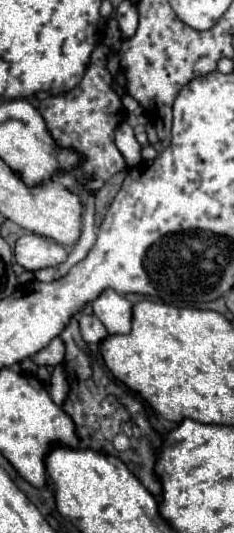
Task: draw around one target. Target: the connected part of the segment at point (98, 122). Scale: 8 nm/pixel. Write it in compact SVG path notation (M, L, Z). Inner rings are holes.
M98 45L92 53L90 67L88 67L86 75L82 77L82 81L72 91L68 91L66 95L48 97L38 107L52 137L54 137L54 141L60 147L72 147L84 155L84 161L74 171L74 175L76 177L80 177L80 175L92 175L94 177L86 185L88 191L100 189L112 175L116 175L118 171L122 171L126 167L126 159L114 143L114 129L120 123L122 101L112 91L112 75L106 69L106 53L108 51L110 49L106 45Z

